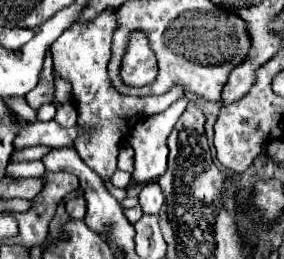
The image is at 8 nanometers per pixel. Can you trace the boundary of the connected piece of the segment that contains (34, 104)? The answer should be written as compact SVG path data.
M51 47L46 52L40 81L38 85L26 95L28 104L37 111L43 104L54 103L53 59Z

